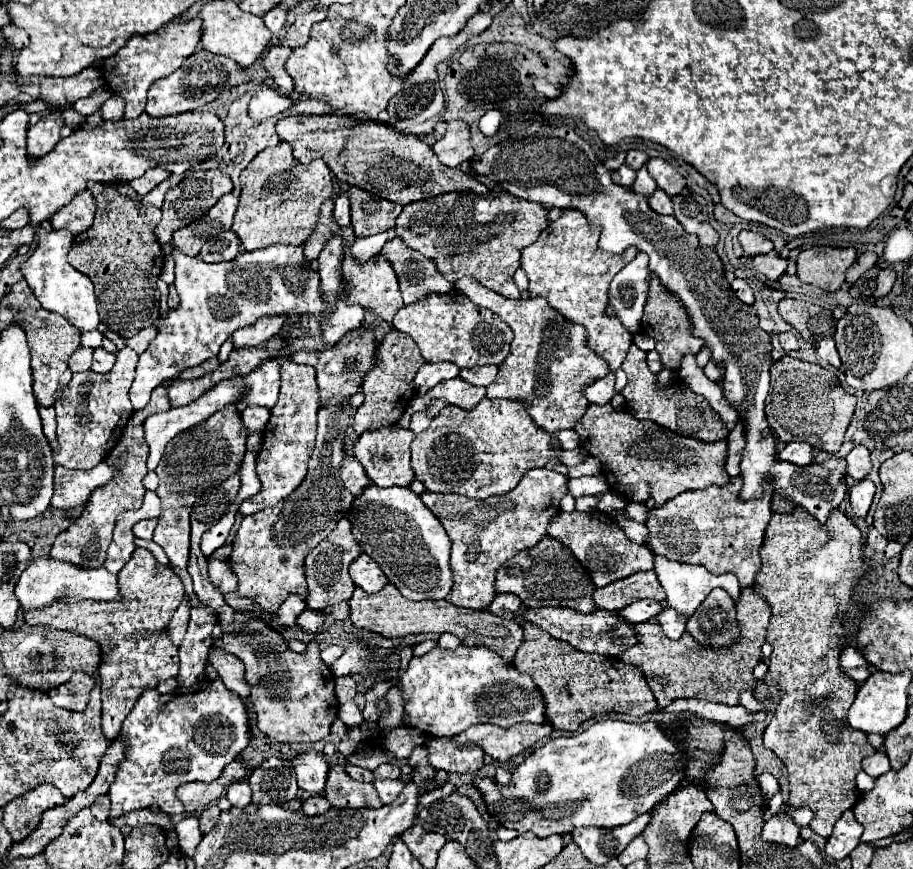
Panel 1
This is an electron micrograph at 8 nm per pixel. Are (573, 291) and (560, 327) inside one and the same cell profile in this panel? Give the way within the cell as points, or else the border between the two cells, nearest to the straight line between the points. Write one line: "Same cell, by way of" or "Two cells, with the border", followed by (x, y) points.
Two cells, with the border (542, 297), (552, 305), (552, 308), (561, 312), (562, 316), (565, 316), (568, 320), (583, 324), (586, 327), (587, 336)

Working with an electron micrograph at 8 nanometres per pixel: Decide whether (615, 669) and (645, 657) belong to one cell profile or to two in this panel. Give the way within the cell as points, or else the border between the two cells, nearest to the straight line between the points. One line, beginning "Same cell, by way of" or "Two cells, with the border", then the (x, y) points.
Two cells, with the border (619, 657), (620, 660), (628, 664), (634, 664), (638, 670), (643, 672), (650, 690), (652, 690), (656, 697), (659, 709)

